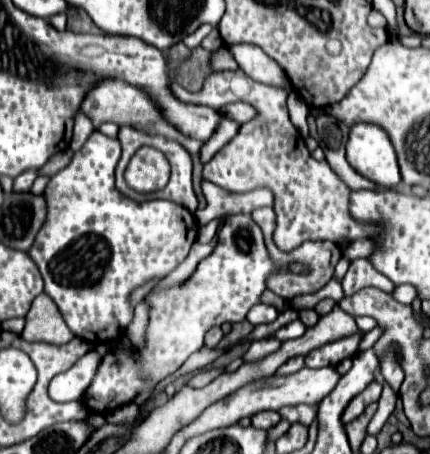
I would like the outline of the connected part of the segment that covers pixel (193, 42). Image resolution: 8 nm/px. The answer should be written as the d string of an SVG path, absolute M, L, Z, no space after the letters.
M204 24L204 26L200 26L194 34L190 34L184 42L186 42L188 48L198 48L198 46L202 44L202 40L204 40L210 32L212 32L212 26L210 26L210 24Z

